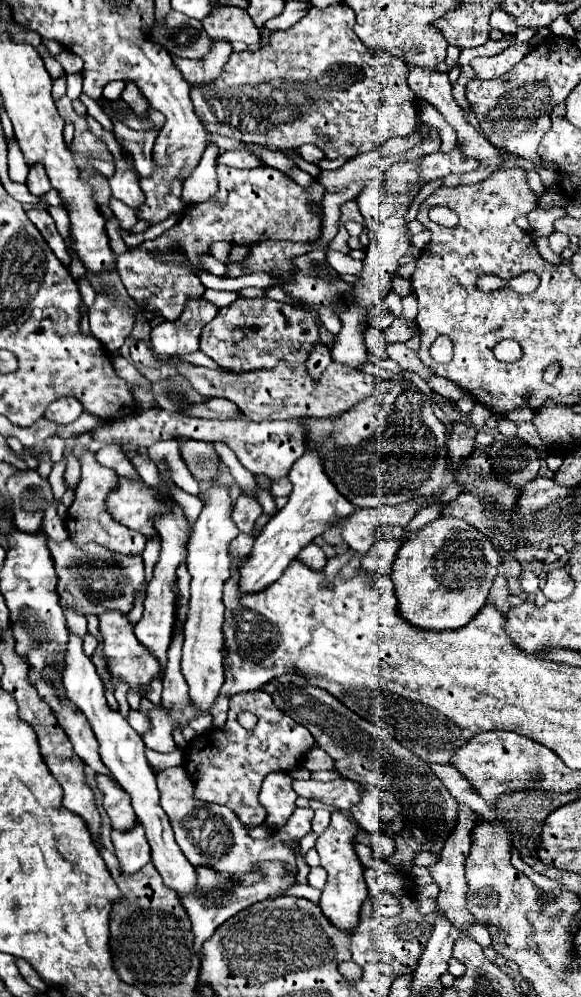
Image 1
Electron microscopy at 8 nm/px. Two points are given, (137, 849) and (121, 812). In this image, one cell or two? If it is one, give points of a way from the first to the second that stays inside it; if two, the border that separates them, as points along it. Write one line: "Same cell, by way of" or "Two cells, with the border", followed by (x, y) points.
Two cells, with the border (113, 828), (119, 829), (120, 831), (125, 831), (131, 829), (135, 825), (135, 822), (137, 820)

